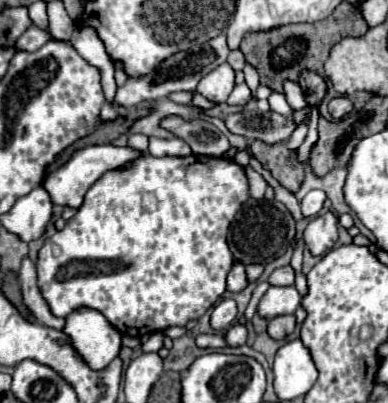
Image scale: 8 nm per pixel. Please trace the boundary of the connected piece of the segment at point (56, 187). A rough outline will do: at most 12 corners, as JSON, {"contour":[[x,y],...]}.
{"contour":[[88,146],[44,188],[52,202],[78,210],[90,186],[142,156],[134,148]]}

